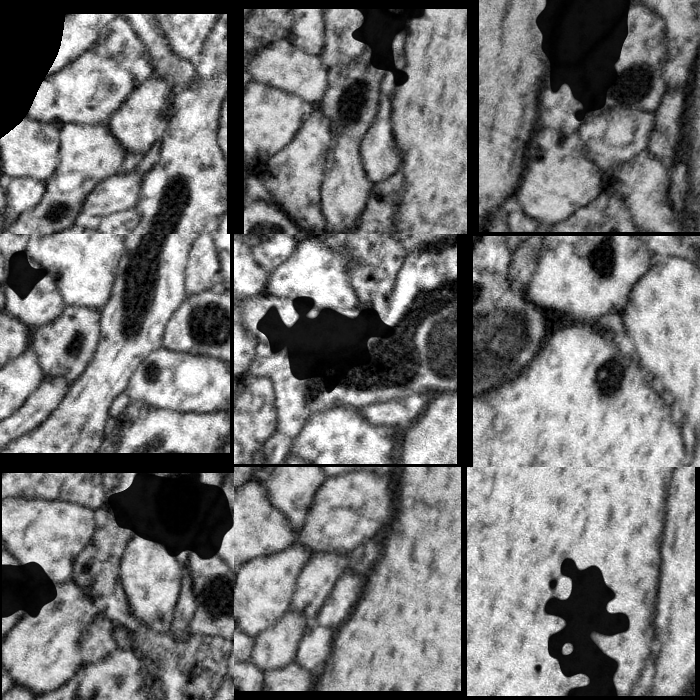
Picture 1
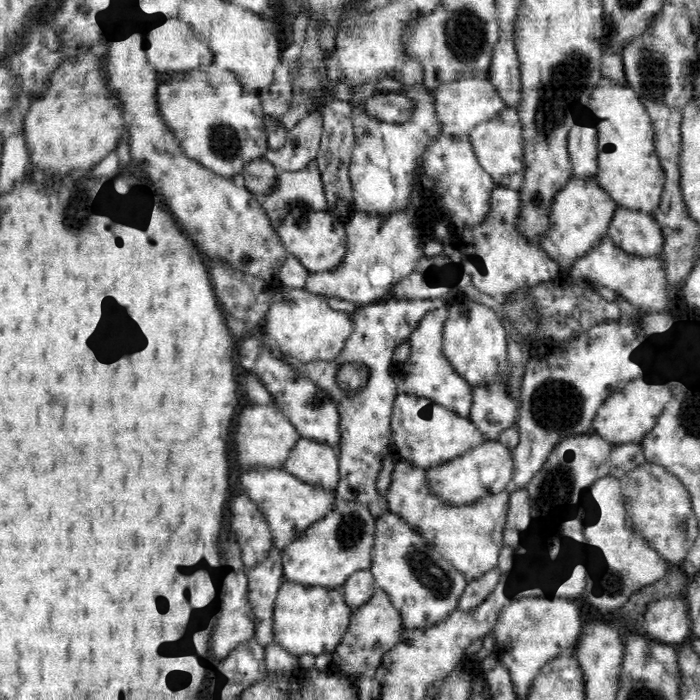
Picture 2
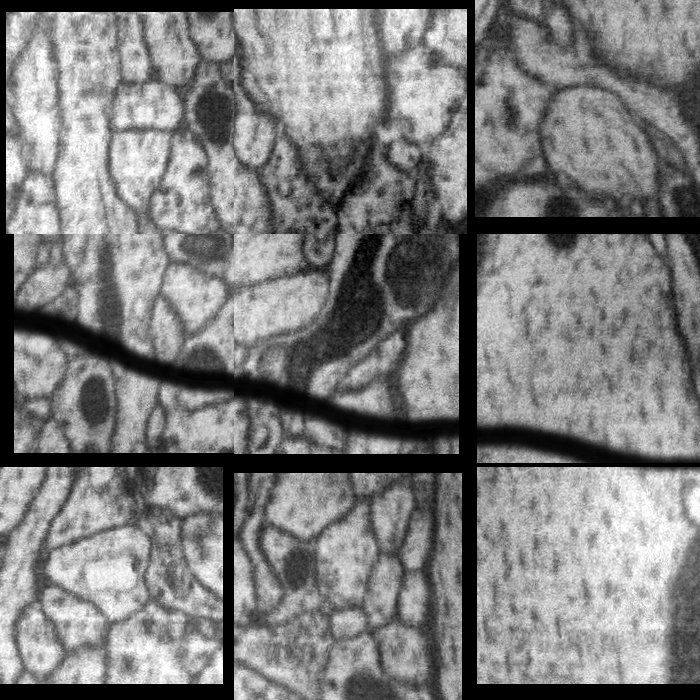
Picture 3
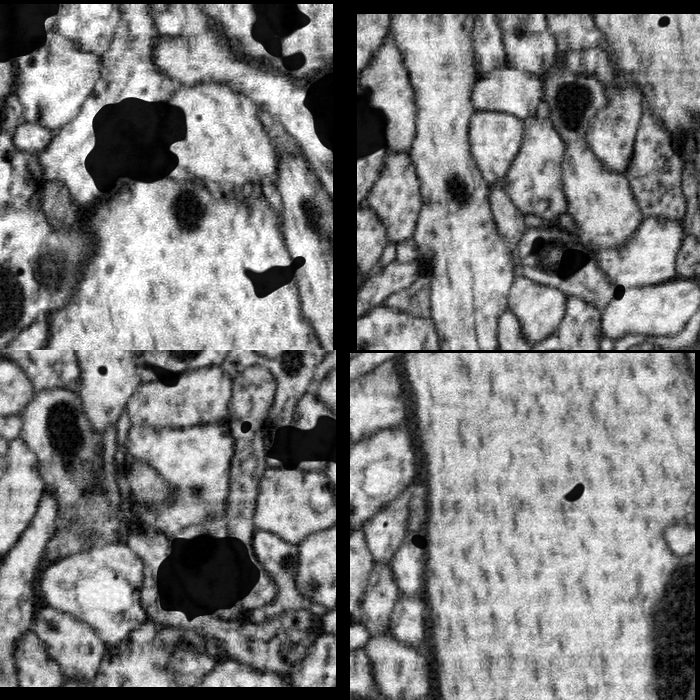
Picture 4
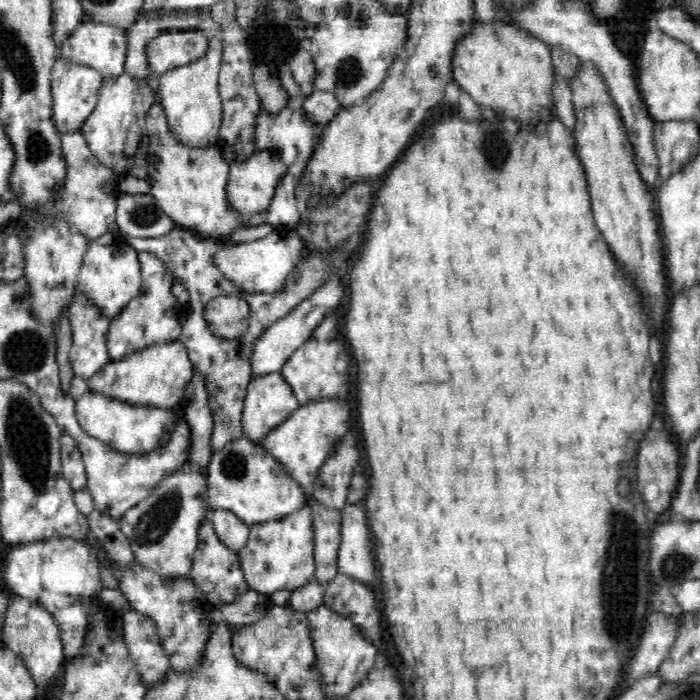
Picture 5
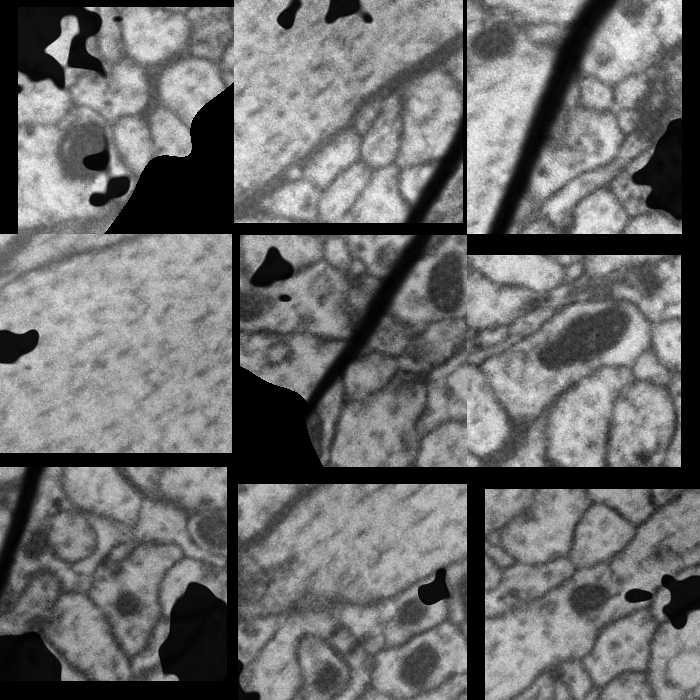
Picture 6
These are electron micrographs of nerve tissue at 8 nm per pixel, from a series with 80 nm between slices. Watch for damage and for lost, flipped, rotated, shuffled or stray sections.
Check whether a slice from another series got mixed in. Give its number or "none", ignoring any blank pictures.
none

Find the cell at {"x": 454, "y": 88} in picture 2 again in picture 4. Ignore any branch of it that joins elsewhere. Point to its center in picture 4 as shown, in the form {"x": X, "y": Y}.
{"x": 507, "y": 90}

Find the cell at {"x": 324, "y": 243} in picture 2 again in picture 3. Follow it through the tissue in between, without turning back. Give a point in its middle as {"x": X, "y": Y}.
{"x": 272, "y": 247}

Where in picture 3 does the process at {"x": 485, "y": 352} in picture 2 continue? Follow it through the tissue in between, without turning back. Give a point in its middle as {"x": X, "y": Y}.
{"x": 199, "y": 297}

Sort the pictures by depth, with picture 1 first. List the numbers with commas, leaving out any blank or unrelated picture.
1, 3, 4, 6, 5, 2

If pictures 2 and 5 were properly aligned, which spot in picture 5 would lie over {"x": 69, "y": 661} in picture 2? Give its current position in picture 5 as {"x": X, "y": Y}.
{"x": 523, "y": 585}

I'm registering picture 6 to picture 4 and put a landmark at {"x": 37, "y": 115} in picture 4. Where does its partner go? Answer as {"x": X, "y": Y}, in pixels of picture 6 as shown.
{"x": 601, "y": 68}

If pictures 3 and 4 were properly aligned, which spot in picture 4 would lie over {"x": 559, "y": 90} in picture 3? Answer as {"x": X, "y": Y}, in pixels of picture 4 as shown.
{"x": 186, "y": 98}

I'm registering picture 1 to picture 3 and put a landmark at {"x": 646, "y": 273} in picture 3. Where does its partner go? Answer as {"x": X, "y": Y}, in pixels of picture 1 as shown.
{"x": 668, "y": 442}

